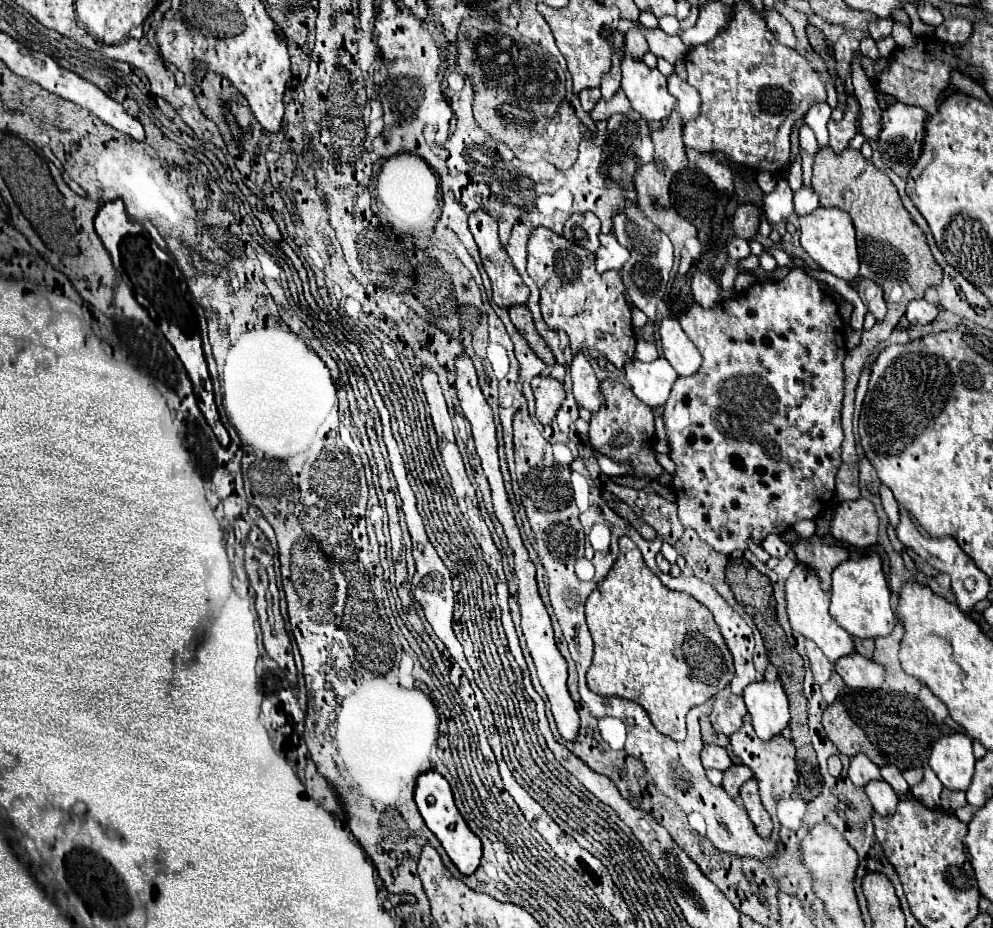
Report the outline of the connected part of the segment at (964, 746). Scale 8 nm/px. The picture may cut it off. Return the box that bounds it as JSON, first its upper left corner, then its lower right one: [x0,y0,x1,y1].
[928,733,974,791]

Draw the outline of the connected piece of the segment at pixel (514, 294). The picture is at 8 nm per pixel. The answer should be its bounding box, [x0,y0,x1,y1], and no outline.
[468,209,530,307]

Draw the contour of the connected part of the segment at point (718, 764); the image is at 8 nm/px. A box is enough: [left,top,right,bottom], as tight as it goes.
[700,745,732,771]

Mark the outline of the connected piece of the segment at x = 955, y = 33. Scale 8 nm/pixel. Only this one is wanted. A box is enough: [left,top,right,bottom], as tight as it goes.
[936,19,972,43]

